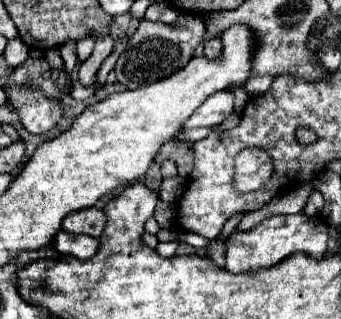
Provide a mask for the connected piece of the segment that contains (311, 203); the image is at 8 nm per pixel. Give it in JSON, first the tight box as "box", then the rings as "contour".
{"box":[304,191,324,215],"contour":[[[312,191],[312,195],[308,197],[308,203],[306,203],[306,207],[304,207],[304,213],[318,215],[318,213],[322,211],[322,207],[324,207],[324,199],[322,199],[322,195],[320,195],[318,191]]]}

